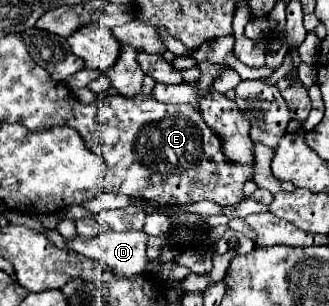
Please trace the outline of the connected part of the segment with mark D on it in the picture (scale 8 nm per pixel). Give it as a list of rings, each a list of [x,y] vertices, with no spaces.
[[[127,230],[127,232],[103,232],[93,238],[75,238],[77,244],[67,242],[67,248],[89,256],[103,266],[107,266],[115,276],[129,278],[135,274],[147,272],[147,234],[137,232],[137,230]]]

